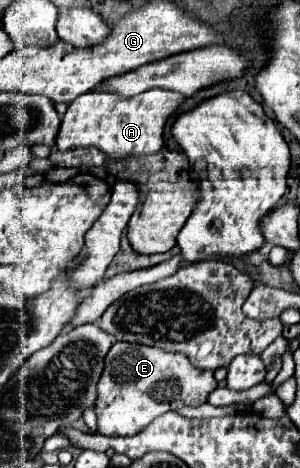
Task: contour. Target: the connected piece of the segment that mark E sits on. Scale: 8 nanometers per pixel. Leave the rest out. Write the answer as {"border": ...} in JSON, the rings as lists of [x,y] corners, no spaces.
{"border":[[[116,342],[108,352],[98,386],[98,400],[94,406],[98,414],[98,430],[104,436],[138,434],[148,426],[148,422],[168,410],[204,404],[216,386],[218,382],[214,380],[214,372],[196,368],[186,354]]]}

